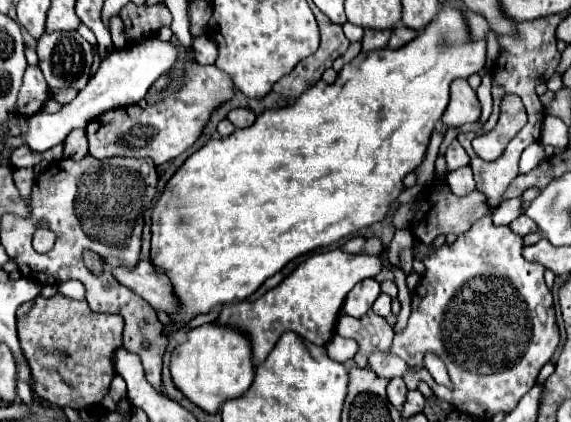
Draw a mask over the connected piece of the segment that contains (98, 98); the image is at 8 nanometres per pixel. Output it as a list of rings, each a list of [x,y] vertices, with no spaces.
[[[157,36],[145,38],[137,44],[131,44],[121,50],[113,50],[101,62],[99,70],[91,76],[87,86],[77,94],[77,98],[73,102],[65,104],[55,114],[37,112],[29,118],[29,132],[27,132],[29,148],[37,150],[37,152],[49,150],[49,148],[61,144],[73,128],[85,128],[101,112],[111,110],[111,108],[125,108],[131,104],[139,104],[145,98],[149,86],[175,64],[177,56],[179,56],[179,46],[175,46],[173,42],[163,42]]]

